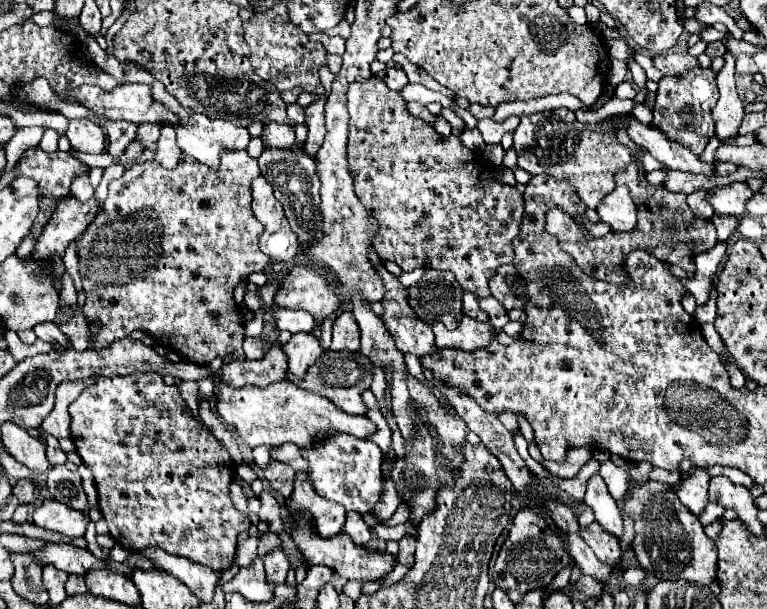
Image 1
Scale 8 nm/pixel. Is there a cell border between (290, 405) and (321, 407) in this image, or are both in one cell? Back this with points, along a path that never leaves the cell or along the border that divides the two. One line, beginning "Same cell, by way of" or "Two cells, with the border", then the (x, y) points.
Same cell, by way of (305, 403)

